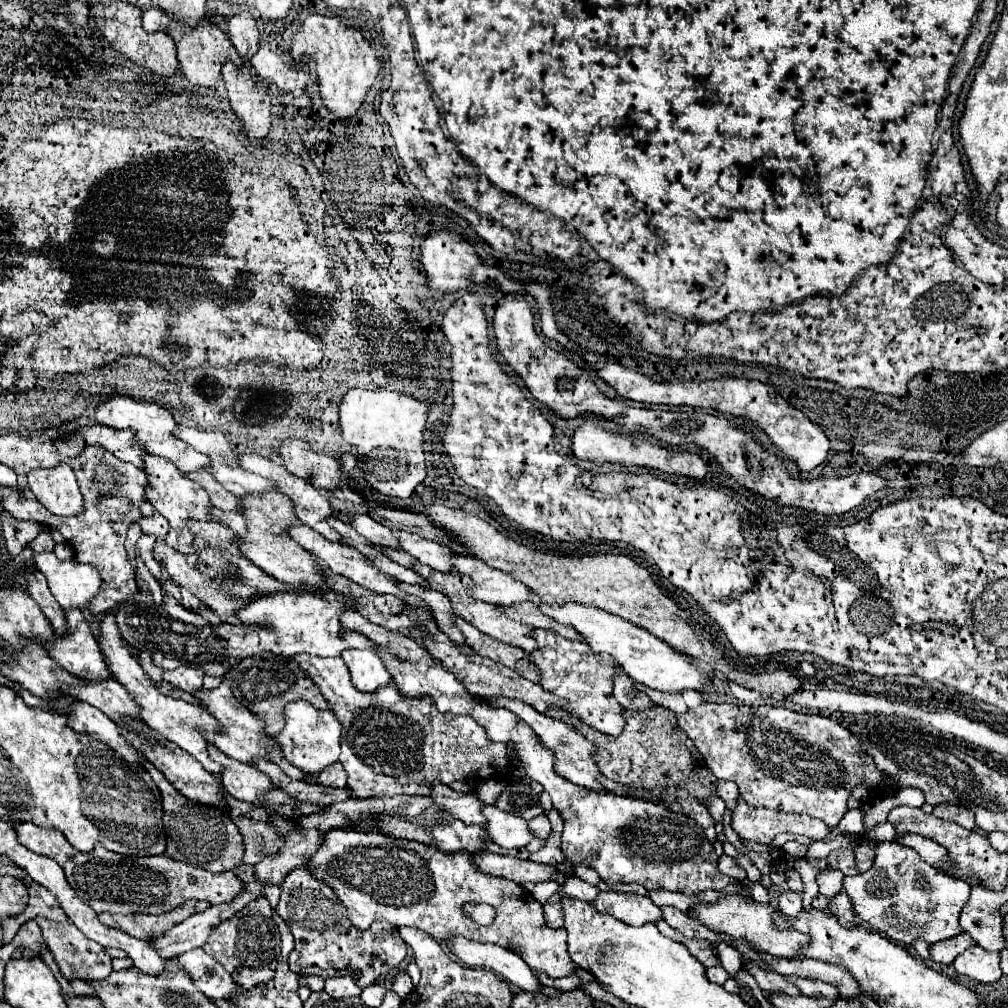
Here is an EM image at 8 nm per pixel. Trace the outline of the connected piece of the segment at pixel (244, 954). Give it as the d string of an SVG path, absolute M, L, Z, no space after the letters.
M267 898L253 900L235 916L225 920L225 924L219 924L203 944L203 950L211 954L219 964L223 964L225 970L229 970L229 974L233 976L233 980L237 980L237 984L241 984L247 990L265 984L275 976L275 968L279 962L279 948L281 936Z

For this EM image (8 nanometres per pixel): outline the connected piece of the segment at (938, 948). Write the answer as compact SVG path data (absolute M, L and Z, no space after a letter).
M961 932L959 936L953 936L949 940L929 944L929 954L931 954L931 960L935 960L939 964L951 964L957 954L961 954L963 950L967 950L973 944L975 944L975 940L967 932Z

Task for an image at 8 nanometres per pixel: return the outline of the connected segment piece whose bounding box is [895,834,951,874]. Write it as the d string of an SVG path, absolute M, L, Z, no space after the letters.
M917 834L897 836L895 842L907 846L907 848L913 848L913 850L921 856L923 862L927 862L927 864L933 866L933 868L945 870L945 872L949 874L951 862L949 862L947 850L945 850L941 844L937 844L937 842L933 842L933 840L927 840L927 838L921 838L921 836L917 836Z

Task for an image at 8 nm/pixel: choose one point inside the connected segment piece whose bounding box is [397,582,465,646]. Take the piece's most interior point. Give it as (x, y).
(439, 603)

